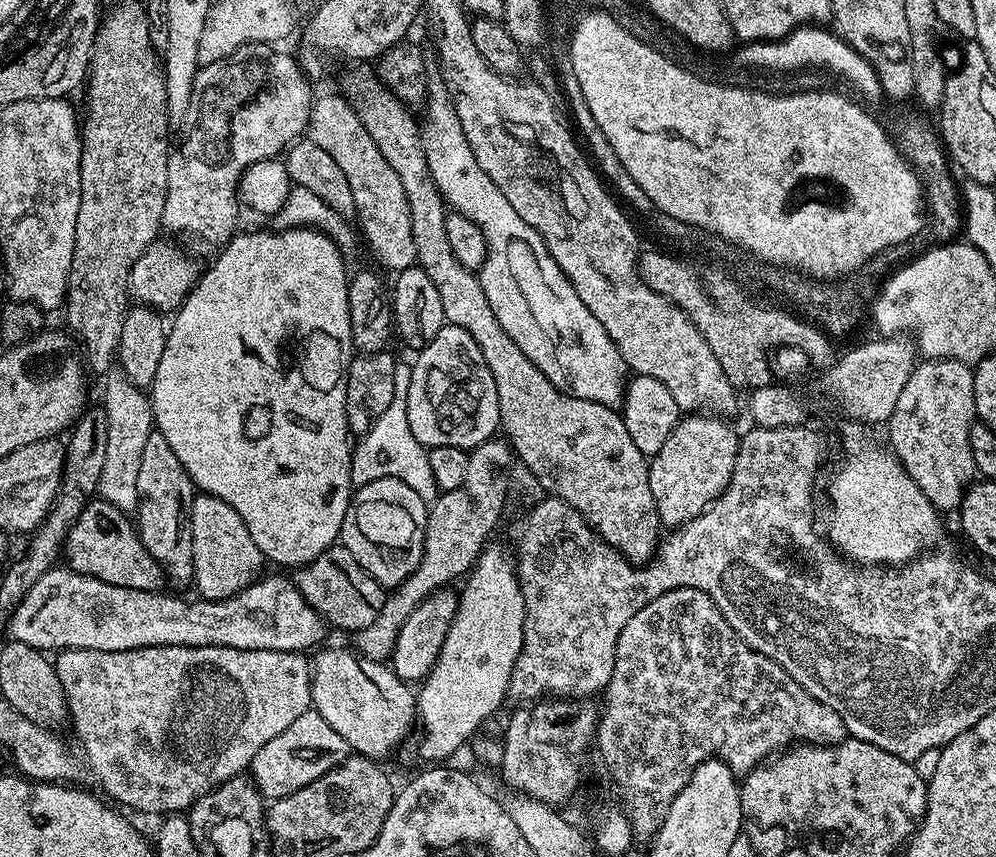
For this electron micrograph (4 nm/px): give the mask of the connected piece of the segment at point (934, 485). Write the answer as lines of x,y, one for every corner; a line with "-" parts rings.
928,358
917,363
912,369
910,378
906,378
906,386
898,397
898,406
894,406
894,414
886,422
888,440
893,452
902,462
902,466
918,482
918,490
926,494
926,498
941,513
959,509
964,502
964,494
977,479
974,454
970,454
970,430
977,419
974,406
973,369
960,360
951,358

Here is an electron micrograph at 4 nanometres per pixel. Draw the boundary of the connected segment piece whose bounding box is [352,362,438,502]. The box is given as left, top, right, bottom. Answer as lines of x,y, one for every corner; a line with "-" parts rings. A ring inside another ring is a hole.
397,363
394,370
394,398
390,398
390,406
386,406
382,418
374,422
372,429
355,441
352,450
352,483
359,486
374,482
378,478
393,476
406,482
406,486
413,488
423,500
431,502
436,499
438,489
434,474
430,474
428,449
418,442
418,438
414,438
410,422
406,418
406,394
410,390
411,377
412,364

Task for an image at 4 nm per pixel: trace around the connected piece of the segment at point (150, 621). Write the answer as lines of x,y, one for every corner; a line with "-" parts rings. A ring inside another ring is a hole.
57,566
51,572
42,574
42,578
38,578
38,582
34,582
34,586
30,586
30,594
26,594
26,598
22,598
22,602
14,609
11,616
7,617
6,624
8,624
9,632
7,635
18,642
26,642
26,646
34,646
41,650
49,650
48,648
56,648
55,650
85,648
86,650
121,652
122,650
138,650
139,648
153,648
154,646
222,646
223,648
233,648
234,650
278,650
279,652
307,653
309,651
308,648
313,647
312,649
315,649
317,646
323,645
325,643
324,628
326,629
326,621
323,616
320,616
309,606
306,598
302,598
302,594
297,590
295,583
291,579
283,580
280,576
264,579
257,579
249,588
245,588
237,596
231,596
225,600
196,598
193,604
187,604
186,601
178,600
174,596
164,596
165,594
147,592
146,590
114,586
101,580
95,580
92,576
83,576
73,572
67,566

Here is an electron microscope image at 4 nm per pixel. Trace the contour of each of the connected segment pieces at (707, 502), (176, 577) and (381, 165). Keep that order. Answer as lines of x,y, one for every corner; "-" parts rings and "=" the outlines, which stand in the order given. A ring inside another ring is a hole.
711,414
685,415
666,438
662,450
650,457
650,490
665,529
675,530
698,518
730,486
740,436
728,424
727,419
=
155,430
150,438
146,438
146,446
142,450
142,466
138,470
138,494
138,531
142,546
150,550
171,583
173,580
176,584
191,585
194,562
190,510
194,485
182,462
178,462
178,454
174,454
170,442
166,442
166,438
162,438
162,434
=
340,94
317,95
312,102
307,135
322,146
322,150
326,150
326,154
338,162
342,174
346,174
346,182
350,182
350,190
354,194
354,216
360,219
358,228
363,243
367,251
369,248
376,255
377,262
381,264
379,267
389,268
392,274
413,267
416,264
416,250
414,230
410,230
410,206
406,202
406,190
402,190
398,174
394,174
390,162
382,158
382,150
374,146
374,138
366,134
366,126
362,126
347,99

